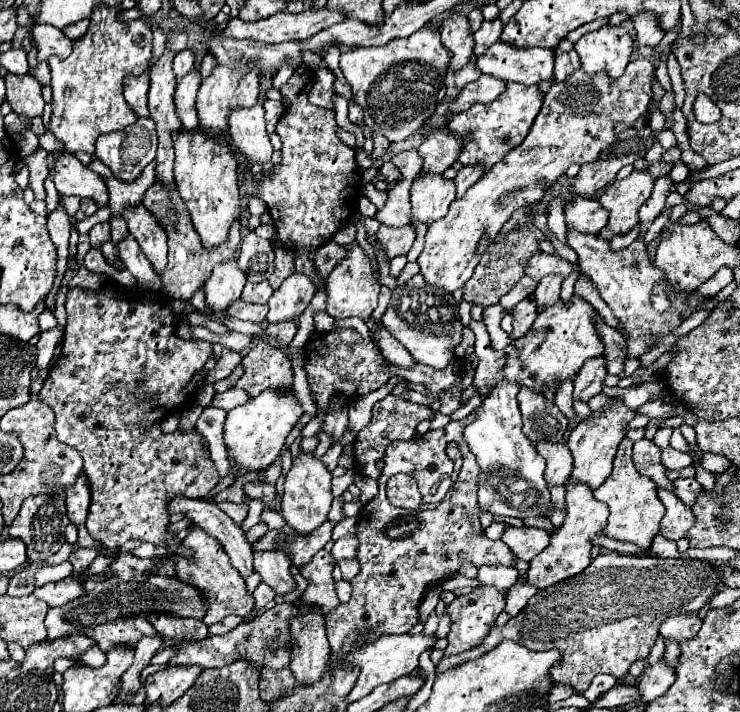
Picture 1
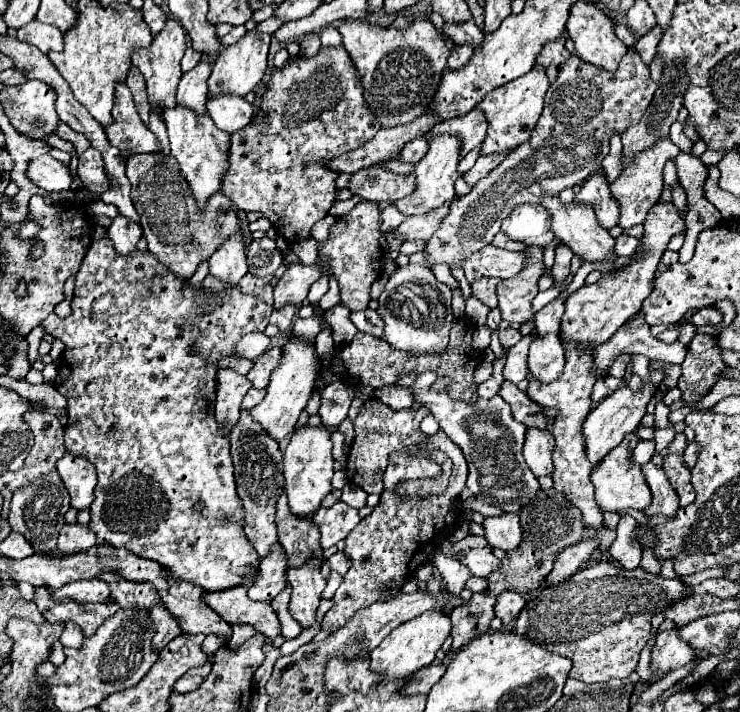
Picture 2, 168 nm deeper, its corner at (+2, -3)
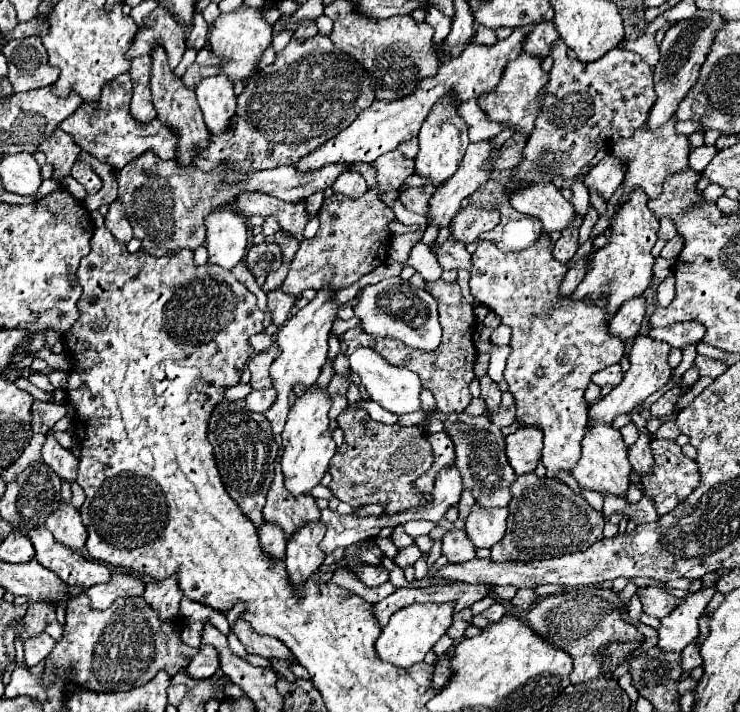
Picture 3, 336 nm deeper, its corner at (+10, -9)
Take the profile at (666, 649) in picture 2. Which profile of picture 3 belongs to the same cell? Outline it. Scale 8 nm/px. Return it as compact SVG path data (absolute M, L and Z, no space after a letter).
M715 585L713 587L705 587L689 597L685 597L685 603L681 607L675 607L663 621L661 621L661 629L659 633L659 643L657 647L661 651L673 651L673 653L681 653L689 643L695 641L699 629L697 629L697 621L701 617L701 613L705 611L705 607L709 605L711 597L715 595Z

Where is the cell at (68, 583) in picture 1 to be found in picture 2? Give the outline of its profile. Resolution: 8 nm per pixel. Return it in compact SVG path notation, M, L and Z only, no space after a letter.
M81 579L57 589L53 597L73 597L79 603L107 603L111 599L111 591L101 579Z

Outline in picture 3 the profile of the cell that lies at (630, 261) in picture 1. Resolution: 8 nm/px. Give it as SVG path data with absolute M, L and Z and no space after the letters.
M537 183L525 189L517 189L509 201L517 211L541 219L545 233L561 233L577 217L571 201L567 201L553 183Z

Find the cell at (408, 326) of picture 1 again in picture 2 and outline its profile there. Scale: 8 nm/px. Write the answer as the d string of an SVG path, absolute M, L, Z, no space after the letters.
M411 263L399 267L387 279L385 289L379 295L377 313L385 321L383 339L397 349L407 349L415 353L445 351L449 343L449 329L455 319L451 309L451 289L439 283L429 267L411 265Z

